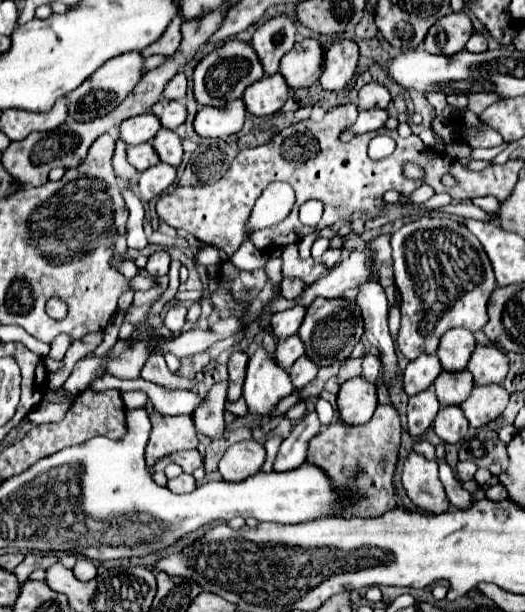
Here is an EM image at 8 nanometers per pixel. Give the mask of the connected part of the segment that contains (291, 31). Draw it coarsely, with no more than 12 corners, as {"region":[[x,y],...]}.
{"region":[[277,16],[255,30],[255,48],[265,74],[293,48],[295,24]]}

